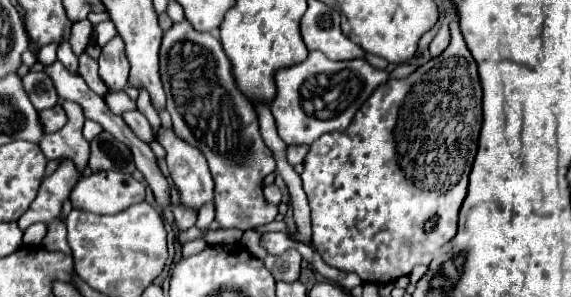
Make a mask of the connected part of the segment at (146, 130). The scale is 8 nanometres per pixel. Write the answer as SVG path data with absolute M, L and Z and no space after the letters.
M138 110L124 112L124 114L122 114L122 118L124 118L124 122L134 130L134 134L138 134L138 138L144 138L144 142L150 142L150 140L154 138L152 128L150 128L150 124L148 124L146 116L144 116L144 114L140 114Z

